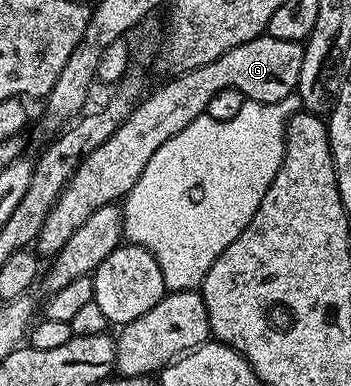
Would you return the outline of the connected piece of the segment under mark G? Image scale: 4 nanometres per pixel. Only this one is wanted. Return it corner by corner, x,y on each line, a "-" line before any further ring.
262,34
251,42
243,42
243,46
235,46
235,50
227,50
227,54
215,58
215,62
207,62
207,66
199,66
195,70
184,72
182,76
166,79
167,82
162,88
157,88
154,92
152,89
134,108
133,113
126,118
123,126
119,126
119,130
111,134
111,138
107,138
103,146
97,146
91,154
87,154
87,158
83,158
83,162
75,170
73,177
65,184
65,189
61,191
61,197
55,202
51,214
47,214
47,222
43,222
43,230
37,235
35,241
36,251
42,257
56,256
57,251
67,242
67,238
71,238
71,234
75,234
75,230
79,230
79,226
83,226
83,222
87,222
87,218
95,214
95,210
108,204
124,201
131,186
139,182
139,174
143,174
147,162
151,162
151,154
155,154
155,150
159,150
159,146
163,146
167,138
175,138
175,134
179,134
183,126
191,126
195,118
204,116
207,102
211,102
211,98
219,94
219,90
234,88
243,93
246,100
255,102
279,102
283,98
294,95
299,82
299,70
303,70
304,53
304,43
296,40
280,40
274,36

